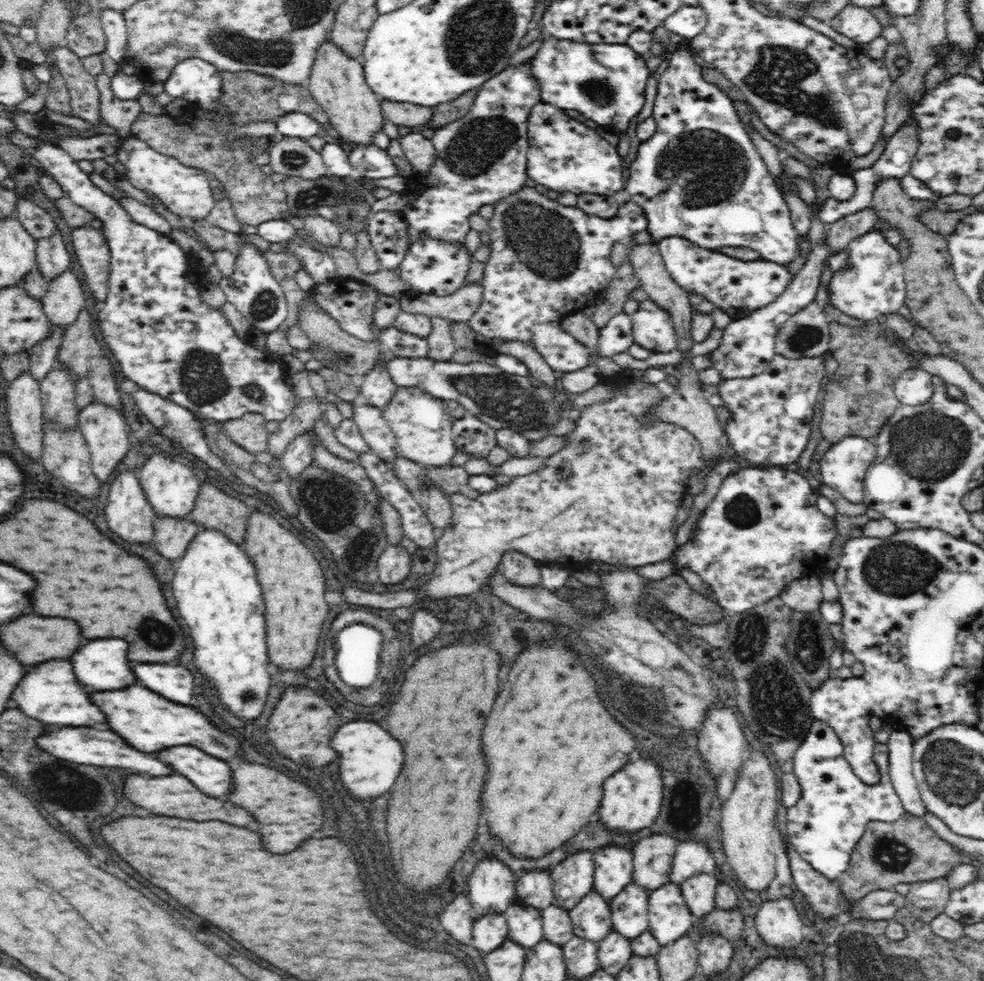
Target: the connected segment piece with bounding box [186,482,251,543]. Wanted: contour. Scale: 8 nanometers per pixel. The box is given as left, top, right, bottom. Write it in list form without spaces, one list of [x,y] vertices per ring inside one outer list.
[[[201,483],[200,492],[187,520],[196,520],[201,528],[216,528],[226,533],[236,543],[245,539],[247,522],[251,509],[222,492],[212,484]]]

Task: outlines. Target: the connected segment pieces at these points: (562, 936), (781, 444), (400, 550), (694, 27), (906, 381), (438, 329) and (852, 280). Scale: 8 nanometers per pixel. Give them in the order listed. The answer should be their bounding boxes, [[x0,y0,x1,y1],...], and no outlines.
[[541,903,573,946],[718,354,829,466],[378,544,411,585],[664,5,706,39],[896,365,934,405],[426,315,457,361],[828,227,907,320]]

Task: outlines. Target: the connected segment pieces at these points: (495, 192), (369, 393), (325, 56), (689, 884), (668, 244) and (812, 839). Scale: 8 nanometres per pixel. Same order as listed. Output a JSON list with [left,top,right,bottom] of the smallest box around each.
[[400,59,542,245],[359,361,399,408],[306,40,386,146],[681,873,719,919],[658,236,792,312],[786,720,905,881]]

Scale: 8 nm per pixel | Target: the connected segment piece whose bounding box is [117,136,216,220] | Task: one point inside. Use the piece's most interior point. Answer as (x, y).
(186, 191)

